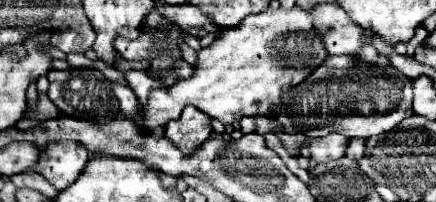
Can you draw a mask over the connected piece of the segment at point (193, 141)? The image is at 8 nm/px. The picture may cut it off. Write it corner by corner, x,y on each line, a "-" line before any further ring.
185,106
181,118
169,122
165,126
165,136
173,140
173,144
185,152
191,154
199,144
203,144
211,134
211,118
197,110
195,106

